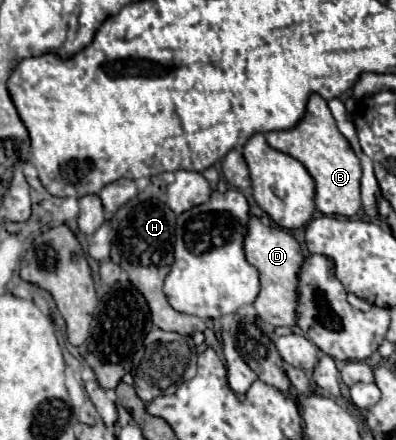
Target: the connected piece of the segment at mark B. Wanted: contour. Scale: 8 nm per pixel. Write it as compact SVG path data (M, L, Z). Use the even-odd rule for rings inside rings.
M311 95L307 103L305 117L295 125L293 129L287 131L271 131L265 135L267 143L297 161L301 161L311 177L315 179L315 205L323 215L343 215L343 217L353 217L361 209L361 163L357 155L351 151L351 145L343 135L339 133L335 119L327 107L327 101L319 95Z

